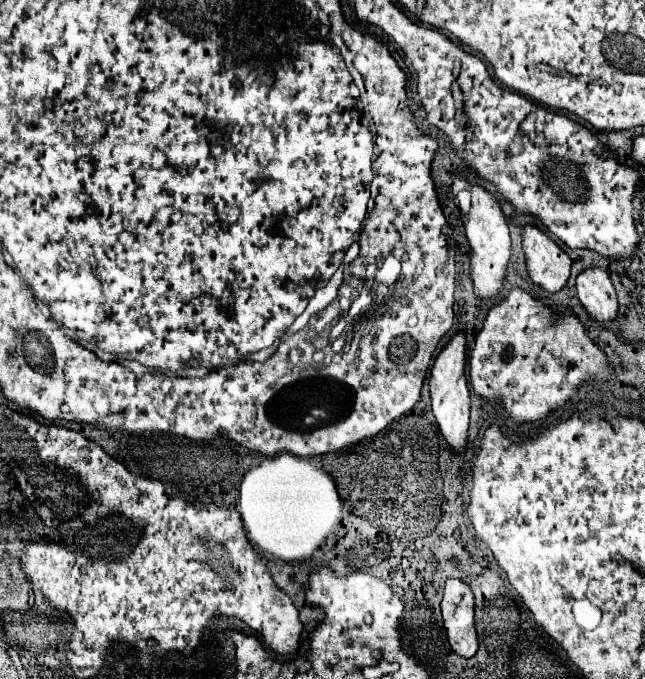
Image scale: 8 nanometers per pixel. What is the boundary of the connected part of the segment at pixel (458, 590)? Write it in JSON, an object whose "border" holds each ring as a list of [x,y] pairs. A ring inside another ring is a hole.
{"border":[[[454,578],[446,582],[442,620],[452,650],[462,658],[472,658],[478,650],[478,636],[474,628],[474,596],[464,582]]]}

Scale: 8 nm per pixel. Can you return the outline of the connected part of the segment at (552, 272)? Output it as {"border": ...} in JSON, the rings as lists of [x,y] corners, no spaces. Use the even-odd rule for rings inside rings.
{"border":[[[526,226],[522,230],[522,248],[528,276],[536,286],[554,294],[568,284],[572,262],[568,254],[542,230],[536,226]]]}

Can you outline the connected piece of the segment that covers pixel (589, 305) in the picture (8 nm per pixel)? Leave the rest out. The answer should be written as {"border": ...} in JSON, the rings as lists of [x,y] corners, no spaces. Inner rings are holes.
{"border":[[[588,268],[576,278],[578,300],[586,312],[598,322],[612,322],[618,314],[616,290],[610,276],[602,268]]]}

